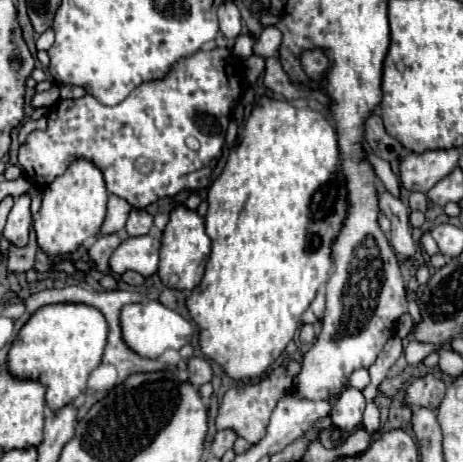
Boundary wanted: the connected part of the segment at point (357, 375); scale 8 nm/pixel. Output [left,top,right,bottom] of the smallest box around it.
[344,369,370,389]

